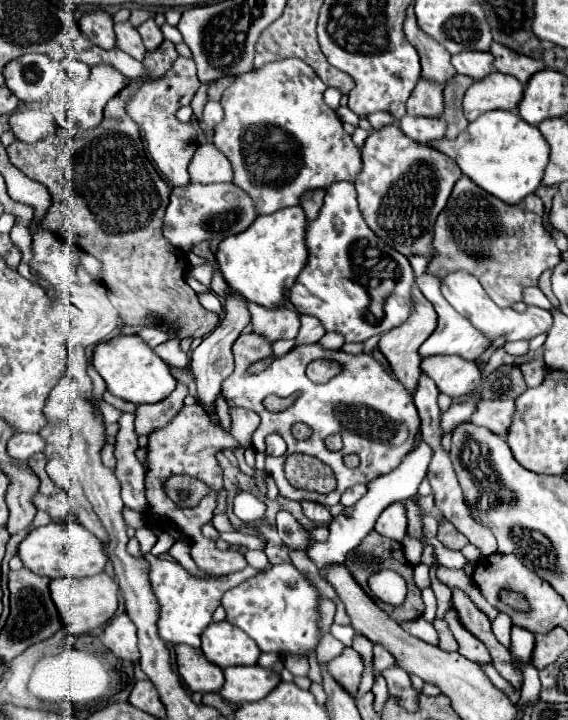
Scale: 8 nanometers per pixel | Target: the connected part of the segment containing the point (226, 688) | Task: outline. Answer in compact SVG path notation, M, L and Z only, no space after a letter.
M258 664L226 668L224 678L224 686L218 690L218 694L234 704L262 700L280 684L280 678L272 670Z

